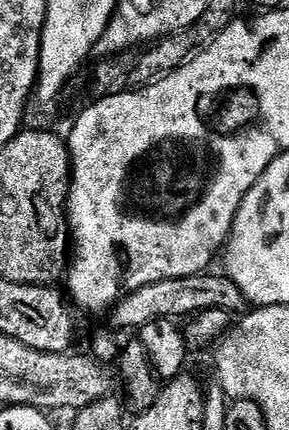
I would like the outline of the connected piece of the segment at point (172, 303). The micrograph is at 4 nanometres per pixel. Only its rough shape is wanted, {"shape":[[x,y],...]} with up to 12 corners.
{"shape":[[206,271],[163,279],[118,301],[119,328],[246,308],[231,278]]}

